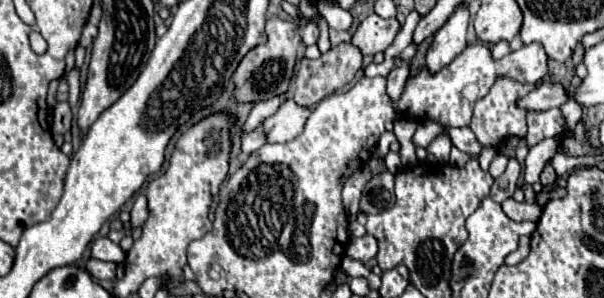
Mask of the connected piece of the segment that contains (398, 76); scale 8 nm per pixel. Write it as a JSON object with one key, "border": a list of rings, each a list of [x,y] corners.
{"border":[[[395,60],[395,68],[393,68],[393,72],[387,76],[387,94],[389,94],[391,102],[393,102],[395,112],[399,112],[397,102],[399,102],[399,96],[403,94],[403,90],[405,90],[407,76],[409,76],[409,64],[403,64],[403,62]]]}

